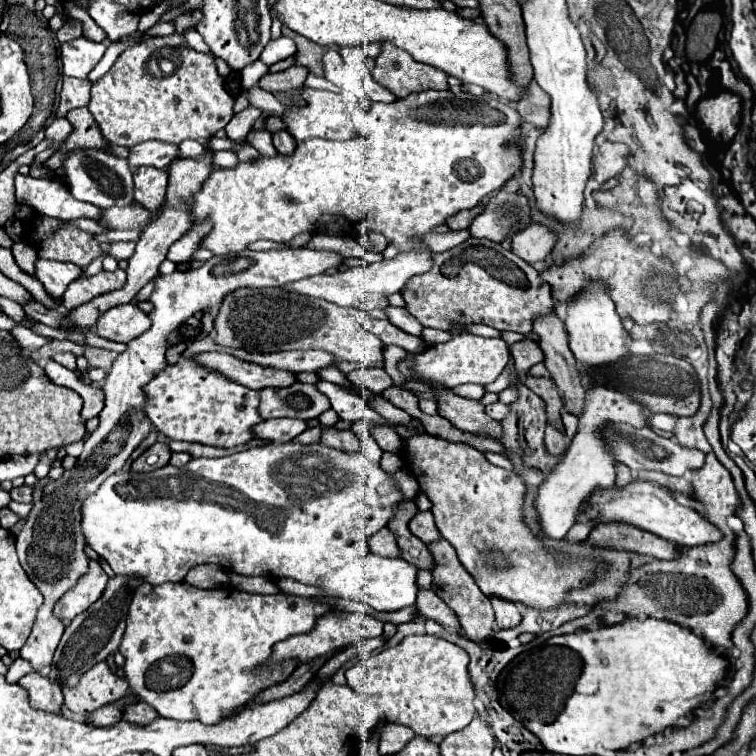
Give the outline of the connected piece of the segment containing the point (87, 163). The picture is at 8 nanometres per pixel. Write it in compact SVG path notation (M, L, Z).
M86 149L86 151L68 153L68 159L66 159L64 167L66 167L68 187L78 201L92 203L100 209L108 209L112 205L124 207L124 205L134 201L134 193L132 193L134 183L132 183L132 173L128 171L128 161L126 159L112 157L104 151Z

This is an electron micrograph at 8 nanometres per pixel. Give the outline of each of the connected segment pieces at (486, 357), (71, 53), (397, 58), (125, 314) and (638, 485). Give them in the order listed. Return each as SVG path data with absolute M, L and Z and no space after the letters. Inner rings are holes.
M452 335L452 339L448 343L438 343L438 345L428 345L428 349L424 353L412 355L416 359L416 369L408 369L406 363L400 363L398 369L404 377L408 379L434 379L436 383L444 385L444 387L456 387L460 383L478 383L478 385L488 385L492 381L496 381L496 377L500 375L500 371L506 367L506 363L510 361L510 353L508 353L508 345L504 339L486 339L486 337L478 337L478 335Z
M78 37L68 43L62 43L60 47L62 73L68 77L86 79L86 75L102 59L104 51L106 51L106 43L94 43L86 37Z
M380 45L380 55L376 57L372 77L388 91L392 91L398 99L428 89L434 91L450 89L448 73L424 65L420 61L414 61L410 53L404 53L404 49L400 51L394 45Z
M132 303L108 309L96 323L96 333L104 339L128 343L150 329L150 317Z
M632 481L624 489L608 489L592 495L592 503L588 509L582 513L578 521L588 521L596 519L596 523L606 523L606 521L622 521L636 525L640 529L646 529L650 533L656 533L658 537L664 537L666 541L672 541L682 547L696 547L696 545L708 545L708 543L718 543L722 539L722 531L716 529L706 517L702 517L698 511L680 505L674 495L654 483L648 481Z

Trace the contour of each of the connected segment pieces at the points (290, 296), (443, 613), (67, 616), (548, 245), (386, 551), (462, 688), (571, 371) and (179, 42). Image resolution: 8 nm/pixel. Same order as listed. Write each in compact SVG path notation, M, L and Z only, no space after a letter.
M282 287L272 289L234 289L220 303L218 315L214 317L216 329L216 345L230 349L244 349L248 353L274 353L274 351L292 351L292 349L324 349L332 355L340 357L340 361L358 361L366 367L374 367L382 357L382 341L362 327L362 319L368 315L362 309L346 309L340 305L332 305L330 301L320 301L316 297L304 297L300 293L288 293Z
M420 589L420 591L418 591L416 609L418 609L418 613L420 613L422 617L434 619L434 621L440 623L440 625L452 627L452 629L456 629L460 635L464 633L464 631L460 629L460 623L458 623L456 613L452 613L452 609L450 609L434 591L424 591L424 589Z
M90 561L90 571L76 583L74 589L70 589L56 603L54 613L66 623L72 621L76 615L86 611L90 605L94 605L102 597L106 583L108 583L108 575L104 573L104 569L96 561Z
M532 223L530 227L512 237L512 253L516 253L528 263L538 263L550 255L556 241L558 235L554 231L550 231L544 225Z
M388 527L380 529L370 539L370 547L372 547L372 553L376 553L376 555L384 555L384 557L396 557L396 555L400 555L398 543L396 543L396 535Z
M408 635L400 645L346 669L346 685L376 705L388 723L406 725L420 737L446 737L464 729L476 713L468 663L468 653L442 637Z
M558 315L538 317L534 321L534 333L540 335L540 349L544 351L544 363L550 371L556 387L562 391L564 409L576 417L582 415L586 389L576 367L576 359L568 347L568 335Z
M172 33L164 37L152 37L134 47L124 49L110 67L110 71L92 85L92 99L88 109L94 115L108 143L132 147L150 139L174 145L180 145L184 139L196 139L200 143L206 143L232 119L232 105L234 99L224 89L224 81L216 71L214 57L194 51L186 43L184 35Z

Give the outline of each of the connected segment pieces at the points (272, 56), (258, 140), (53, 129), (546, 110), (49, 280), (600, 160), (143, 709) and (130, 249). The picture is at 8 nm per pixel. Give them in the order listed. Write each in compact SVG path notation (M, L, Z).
M280 37L280 39L270 41L264 47L264 51L260 55L260 61L270 67L270 65L274 65L278 61L284 61L284 59L292 57L294 53L296 53L296 43L292 39L288 39L288 37Z
M262 129L262 131L250 133L248 139L250 139L250 145L258 149L260 155L264 155L264 157L274 157L274 155L276 155L276 149L274 149L274 145L272 145L272 135L270 135L270 131Z
M54 119L54 123L46 129L46 137L52 141L52 145L56 145L58 149L64 145L64 139L70 135L72 125L66 119Z
M532 81L528 85L528 97L516 103L516 111L522 115L522 119L538 129L546 129L550 121L550 101L548 95Z
M38 259L36 261L36 277L48 291L52 299L60 299L68 285L80 277L82 269L72 265L72 263L60 263L60 261L46 261Z
M606 141L600 145L598 155L596 155L596 175L594 179L602 185L604 181L618 177L622 169L626 167L626 159L630 155L630 149L624 143L612 143Z
M136 701L136 703L130 703L122 709L122 719L124 721L132 721L136 725L148 725L152 723L154 719L158 717L158 713L144 701Z
M118 241L118 243L110 243L110 247L108 247L108 255L114 257L116 261L128 259L132 253L134 253L134 243L122 243L122 241Z

